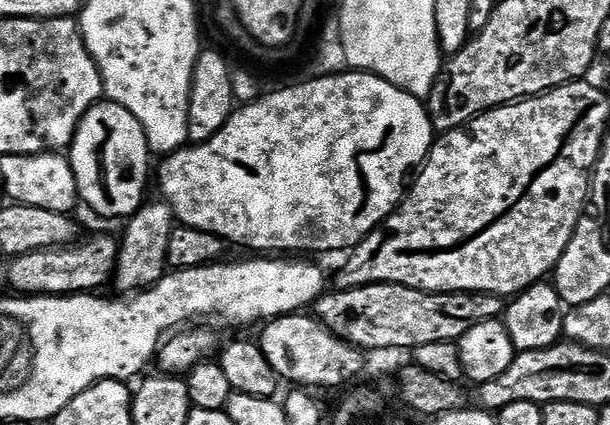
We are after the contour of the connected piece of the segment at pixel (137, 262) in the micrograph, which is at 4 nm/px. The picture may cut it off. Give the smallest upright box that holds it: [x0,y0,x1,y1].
[114,199,174,295]

